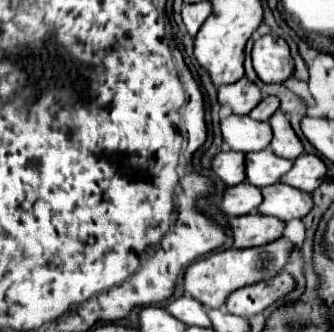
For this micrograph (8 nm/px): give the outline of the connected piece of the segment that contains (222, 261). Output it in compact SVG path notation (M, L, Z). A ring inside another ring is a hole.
M278 238L270 244L264 244L260 248L230 248L222 252L212 252L210 256L196 260L188 266L184 276L184 290L198 302L202 302L206 308L222 308L226 304L226 298L244 286L256 284L256 282L268 282L280 274L280 270L288 264L290 250L294 248L294 242L288 238Z

